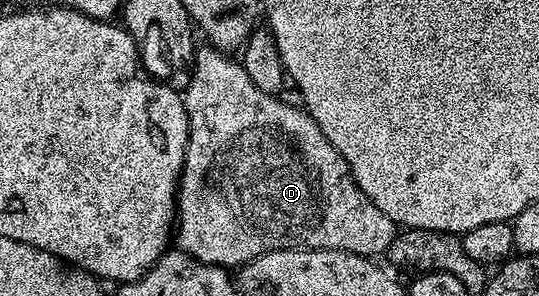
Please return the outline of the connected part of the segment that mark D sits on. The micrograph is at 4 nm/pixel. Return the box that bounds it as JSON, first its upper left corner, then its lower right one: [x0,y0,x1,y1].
[176,44,400,268]

